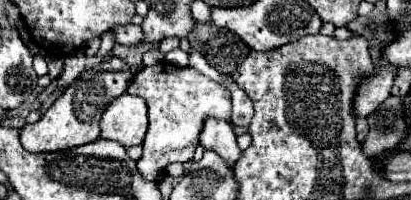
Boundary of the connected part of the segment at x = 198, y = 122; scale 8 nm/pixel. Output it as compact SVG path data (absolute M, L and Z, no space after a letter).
M158 62L154 66L142 68L130 88L128 94L136 94L146 100L148 106L148 132L144 140L144 154L138 162L138 168L146 180L156 180L158 174L170 162L188 162L194 156L196 146L200 144L200 128L204 128L204 120L208 116L230 120L232 102L230 92L218 82L202 76L192 66L178 68L168 62Z

